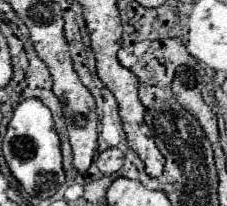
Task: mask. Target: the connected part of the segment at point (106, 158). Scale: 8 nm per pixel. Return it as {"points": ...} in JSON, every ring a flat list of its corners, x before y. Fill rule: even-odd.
{"points":[[107,149,103,153,97,155,97,169,103,173,103,175,111,175,111,173,117,173,121,167,123,167,123,153,119,149]]}

